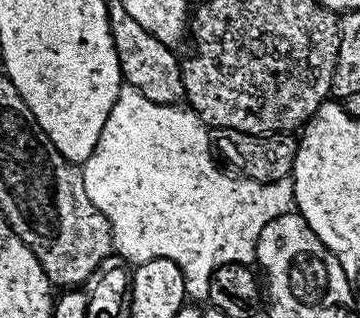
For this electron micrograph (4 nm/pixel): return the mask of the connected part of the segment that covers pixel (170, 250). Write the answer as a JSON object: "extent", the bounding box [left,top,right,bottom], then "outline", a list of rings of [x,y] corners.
{"extent":[82,85,296,297],"outline":[[[124,85],[114,101],[114,109],[110,109],[110,117],[106,117],[106,125],[102,125],[94,153],[82,164],[86,197],[90,197],[106,217],[112,230],[115,254],[120,254],[125,264],[130,263],[128,265],[154,261],[155,258],[176,262],[185,279],[188,297],[206,297],[210,293],[210,277],[214,269],[222,265],[255,264],[262,229],[274,221],[274,217],[287,215],[296,206],[291,178],[259,183],[237,177],[223,166],[216,167],[215,162],[209,128],[195,111],[180,105],[158,105],[142,97],[138,89]]]}

